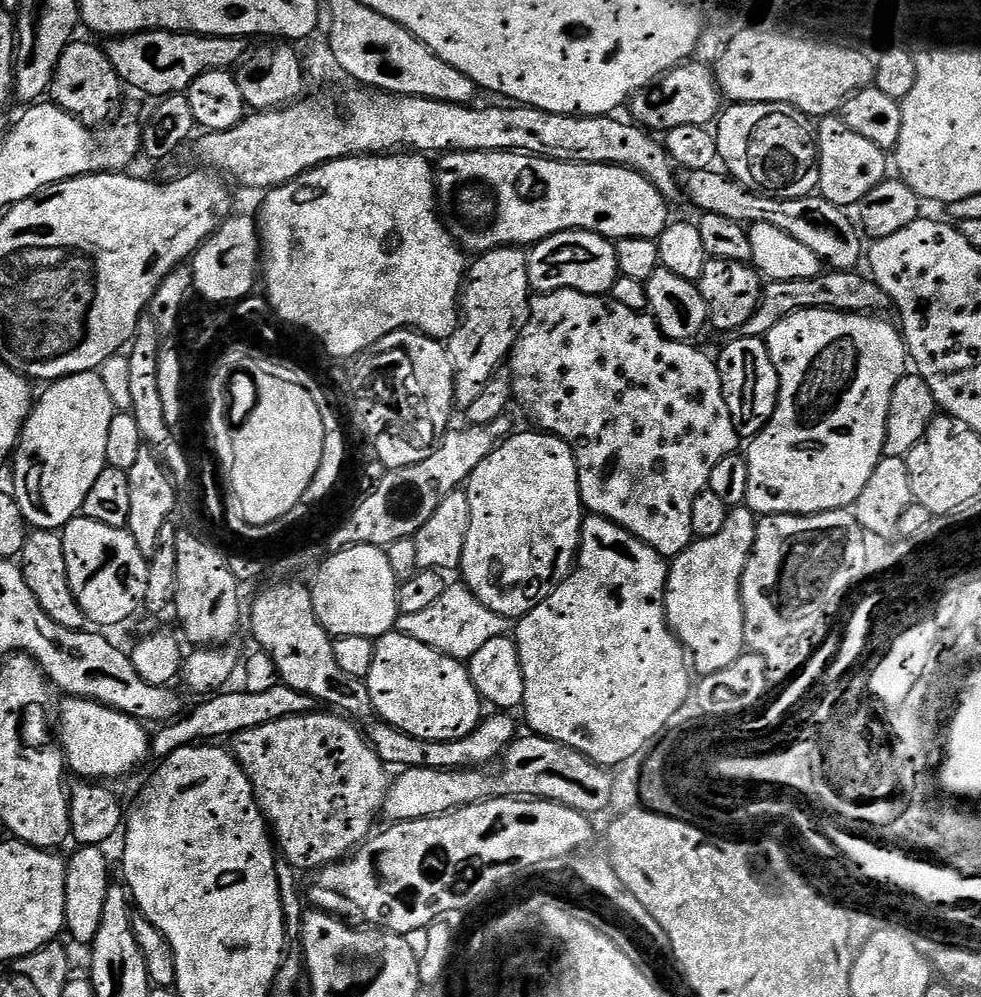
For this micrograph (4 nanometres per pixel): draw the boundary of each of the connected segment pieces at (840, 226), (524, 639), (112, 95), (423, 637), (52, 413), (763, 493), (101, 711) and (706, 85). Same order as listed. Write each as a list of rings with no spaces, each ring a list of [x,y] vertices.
[[[698,170],[687,173],[688,200],[694,207],[700,208],[701,213],[722,214],[722,218],[730,218],[745,226],[753,224],[778,226],[778,230],[790,234],[790,238],[795,238],[797,242],[802,242],[802,246],[814,250],[814,254],[818,254],[818,258],[824,261],[829,269],[837,272],[851,272],[859,265],[856,264],[859,260],[861,263],[862,236],[853,217],[851,220],[845,209],[834,206],[819,194],[789,200],[772,200],[768,196],[759,196],[757,192],[750,191],[723,171],[720,171],[721,173],[716,171]]]
[[[585,515],[584,522],[580,526],[580,550],[576,554],[572,571],[542,603],[534,606],[534,610],[530,610],[530,614],[520,617],[515,625],[516,632],[514,628],[518,658],[522,662],[522,678],[526,682],[522,713],[524,712],[529,726],[532,727],[529,729],[535,735],[545,736],[554,742],[570,746],[601,766],[619,766],[626,761],[626,758],[631,758],[638,751],[647,749],[661,735],[659,732],[668,728],[670,718],[685,707],[684,703],[687,700],[689,703],[690,693],[694,688],[690,660],[680,641],[676,639],[676,633],[668,627],[664,614],[664,589],[668,587],[668,570],[669,565],[665,557],[657,554],[649,544],[630,534],[620,524],[610,522],[601,516]]]
[[[74,40],[59,56],[54,78],[48,94],[51,101],[72,115],[79,117],[88,127],[96,128],[109,123],[118,108],[122,82],[109,61],[107,53],[88,42]]]
[[[463,582],[449,583],[448,588],[438,598],[438,602],[422,610],[419,614],[406,614],[397,619],[395,631],[406,634],[450,658],[466,662],[490,638],[498,638],[509,631],[509,621],[503,616],[494,614],[490,606],[482,606],[478,598]]]
[[[99,371],[83,372],[73,376],[63,376],[61,380],[51,381],[44,393],[39,393],[33,403],[28,420],[20,431],[20,439],[14,453],[12,468],[12,486],[17,506],[27,523],[36,530],[60,530],[72,519],[81,515],[86,494],[94,486],[98,474],[106,466],[106,437],[110,431],[110,422],[117,410],[111,404],[110,395]]]
[[[807,308],[801,312],[795,312],[786,317],[782,322],[778,322],[778,326],[774,326],[774,330],[770,330],[766,337],[766,343],[768,346],[768,353],[770,358],[774,362],[774,370],[778,370],[778,378],[780,379],[780,397],[776,403],[776,409],[772,415],[772,421],[770,421],[757,436],[751,437],[750,443],[752,444],[746,449],[746,455],[748,458],[748,465],[750,466],[750,486],[746,486],[746,506],[752,512],[755,512],[757,517],[763,518],[766,516],[813,516],[819,512],[833,512],[839,508],[845,510],[851,509],[856,503],[858,494],[862,494],[863,488],[866,486],[866,482],[870,482],[870,474],[874,474],[874,466],[878,466],[878,462],[884,456],[884,439],[886,438],[886,418],[888,417],[888,411],[890,410],[890,398],[894,394],[894,386],[898,386],[898,382],[902,377],[906,375],[906,369],[904,368],[908,364],[908,352],[904,349],[904,340],[900,337],[900,332],[892,324],[887,324],[887,319],[881,318],[876,314],[849,314],[846,312],[835,312],[834,310],[826,310],[825,308]]]
[[[68,698],[63,701],[65,704],[58,708],[58,739],[61,748],[64,749],[64,759],[67,767],[72,768],[88,782],[116,782],[119,776],[128,776],[144,759],[150,756],[150,736],[145,725],[141,721],[130,718],[113,708],[102,706],[93,700],[77,700]]]
[[[694,61],[685,62],[662,76],[658,83],[637,92],[630,102],[633,119],[645,129],[665,132],[675,126],[713,123],[722,110],[723,97],[713,69]]]

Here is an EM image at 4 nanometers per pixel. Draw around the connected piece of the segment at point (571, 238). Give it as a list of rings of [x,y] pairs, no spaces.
[[[559,232],[531,245],[527,255],[529,286],[536,294],[569,288],[587,296],[606,296],[611,293],[617,276],[621,275],[616,244],[597,232]]]

